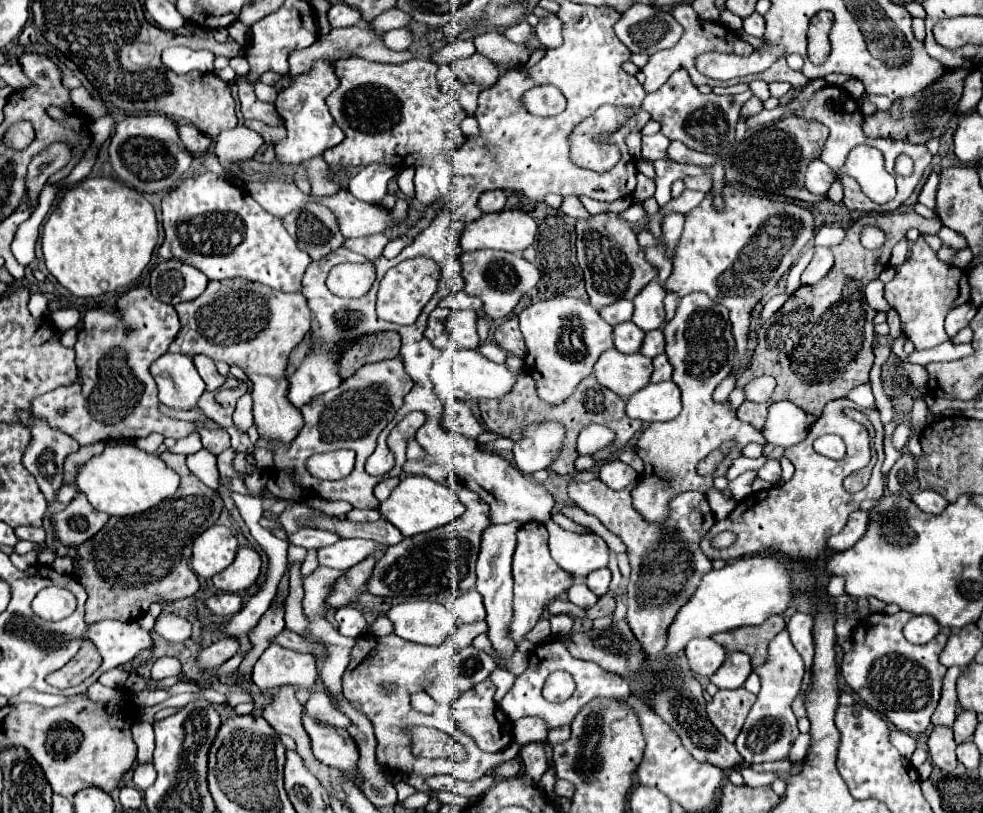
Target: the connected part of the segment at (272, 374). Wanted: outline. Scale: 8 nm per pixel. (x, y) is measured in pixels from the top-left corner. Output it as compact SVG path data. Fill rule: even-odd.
M248 279L210 281L200 297L188 303L178 303L176 309L182 329L168 351L188 357L204 353L214 361L226 361L228 365L244 369L252 379L252 415L260 437L284 445L292 443L304 427L304 419L286 399L289 382L284 371L290 351L312 327L312 311L308 309L304 295L280 293Z

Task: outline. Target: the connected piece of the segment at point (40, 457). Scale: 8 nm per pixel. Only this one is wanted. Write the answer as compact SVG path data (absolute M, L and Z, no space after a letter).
M34 417L34 425L30 427L32 441L24 453L24 467L36 477L40 491L46 501L56 501L56 491L62 487L64 479L64 459L78 451L78 443L64 435L62 431L52 429L44 419Z

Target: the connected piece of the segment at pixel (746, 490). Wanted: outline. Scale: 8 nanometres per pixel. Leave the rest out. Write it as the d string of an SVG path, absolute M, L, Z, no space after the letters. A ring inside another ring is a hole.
M746 471L740 477L736 477L734 481L730 481L730 491L732 491L732 499L742 501L744 497L748 497L752 493L752 481L756 479L756 471Z

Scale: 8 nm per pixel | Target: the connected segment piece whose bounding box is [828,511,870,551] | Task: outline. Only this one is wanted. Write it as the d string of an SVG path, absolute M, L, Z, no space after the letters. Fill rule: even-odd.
M868 511L852 513L848 523L846 523L846 527L838 535L828 539L828 547L834 549L834 551L850 549L854 543L858 543L864 537L864 533L868 529L868 521L870 521L870 513Z

